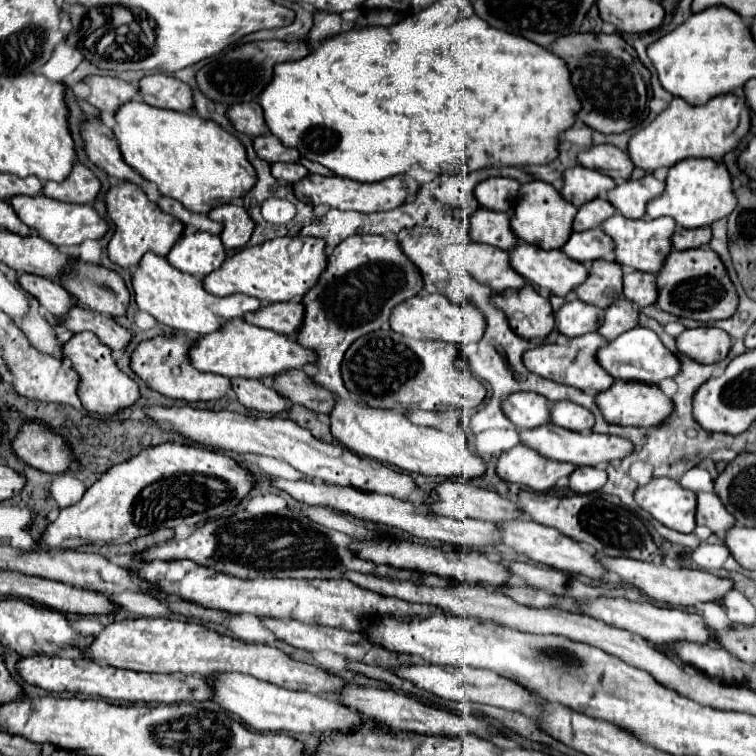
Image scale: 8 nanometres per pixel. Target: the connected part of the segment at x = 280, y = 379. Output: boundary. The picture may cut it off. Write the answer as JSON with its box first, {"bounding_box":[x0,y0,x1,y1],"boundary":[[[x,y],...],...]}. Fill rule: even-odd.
{"bounding_box":[271,368,335,414],"boundary":[[[297,368],[295,372],[283,372],[283,376],[275,376],[275,380],[271,380],[271,388],[281,396],[289,398],[291,402],[301,404],[309,410],[329,414],[335,404],[335,396],[331,392],[327,392],[325,388],[317,388],[309,380],[309,376]]]}

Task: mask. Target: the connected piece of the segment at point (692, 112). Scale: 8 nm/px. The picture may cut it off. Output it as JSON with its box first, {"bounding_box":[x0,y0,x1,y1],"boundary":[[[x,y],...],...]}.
{"bounding_box":[627,94,749,172],"boundary":[[[733,94],[715,96],[709,100],[709,104],[701,106],[691,106],[681,98],[673,98],[649,126],[631,136],[627,144],[627,154],[635,168],[649,172],[657,168],[669,168],[679,160],[691,156],[721,160],[749,132],[749,126],[749,108],[745,106],[743,98],[737,98]]]}

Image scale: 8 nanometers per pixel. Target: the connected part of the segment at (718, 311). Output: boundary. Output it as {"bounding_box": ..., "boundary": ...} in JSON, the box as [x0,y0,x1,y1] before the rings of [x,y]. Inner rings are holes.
{"bounding_box":[655,248,737,322],"boundary":[[[711,248],[697,250],[673,250],[665,260],[659,274],[655,274],[659,310],[665,310],[679,318],[691,318],[697,322],[711,322],[729,318],[737,310],[737,292],[727,276],[727,270],[719,256]]]}

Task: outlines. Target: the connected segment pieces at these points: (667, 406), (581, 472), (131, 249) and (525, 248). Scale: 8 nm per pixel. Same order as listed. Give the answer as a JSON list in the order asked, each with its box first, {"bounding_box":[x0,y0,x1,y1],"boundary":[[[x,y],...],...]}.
[{"bounding_box":[595,380,673,426],"boundary":[[[615,380],[611,388],[595,394],[595,404],[607,422],[619,426],[655,426],[673,412],[673,402],[659,390],[659,386],[627,380]]]},{"bounding_box":[569,466,607,494],"boundary":[[[579,466],[575,468],[575,472],[571,472],[569,478],[569,488],[577,494],[589,494],[589,492],[597,492],[607,480],[605,470],[593,468],[593,466]]]},{"bounding_box":[105,180,183,268],"boundary":[[[125,180],[125,182],[113,184],[109,188],[109,192],[105,194],[105,208],[107,208],[111,222],[115,224],[115,234],[111,236],[111,242],[107,246],[109,258],[111,258],[111,262],[115,262],[123,268],[135,268],[139,264],[141,256],[149,250],[159,256],[167,256],[167,252],[171,250],[171,246],[183,232],[183,222],[161,212],[159,206],[155,202],[151,202],[147,198],[147,194],[143,192],[143,188],[135,182]]]},{"bounding_box":[509,244,587,296],"boundary":[[[517,244],[509,250],[509,264],[529,284],[557,296],[567,296],[587,278],[585,264],[567,258],[561,250],[543,250],[531,244]]]}]

